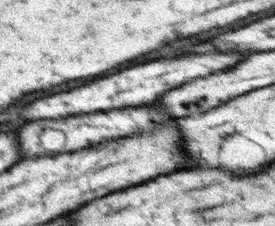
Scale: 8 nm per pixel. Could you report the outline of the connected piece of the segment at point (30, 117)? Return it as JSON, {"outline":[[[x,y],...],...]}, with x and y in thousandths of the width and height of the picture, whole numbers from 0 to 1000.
{"outline":[[[735,235],[735,243],[691,243],[662,261],[589,261],[589,270],[553,270],[524,288],[495,288],[473,305],[451,305],[436,323],[393,332],[378,350],[349,350],[335,367],[313,367],[284,394],[225,403],[160,438],[131,438],[109,465],[80,482],[73,527],[80,535],[138,535],[138,527],[236,527],[251,509],[313,509],[353,491],[393,491],[393,482],[444,482],[444,473],[487,473],[487,465],[524,465],[553,456],[575,438],[589,412],[676,367],[684,350],[720,350],[771,332],[785,314],[822,314],[844,288],[858,288],[873,261],[902,252],[902,235]]]}

